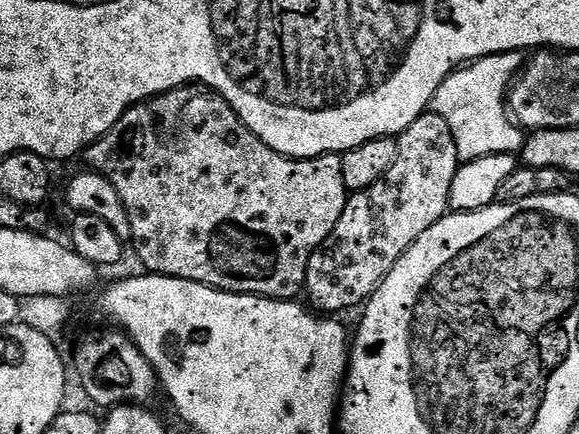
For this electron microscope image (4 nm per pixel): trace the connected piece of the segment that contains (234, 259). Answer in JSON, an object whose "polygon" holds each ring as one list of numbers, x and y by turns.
{"polygon":[[177,88,161,94,147,104,131,106,125,114,106,132,98,142,93,142,84,151,83,161,91,169,104,174,118,188,118,196,126,204,127,215,130,217,132,244,143,266,149,273,166,275,168,277,187,278,200,282,204,286,212,286,215,290,224,290,228,294,258,294,262,298,278,298,292,300,296,293,305,289,304,281,310,264,310,256,334,232,334,224,342,217,350,197,346,188,346,180,342,180,342,157,339,154,323,154,317,158,287,158,279,154,270,144,263,142,236,115,234,108,224,97,215,92,199,94,196,88]]}

